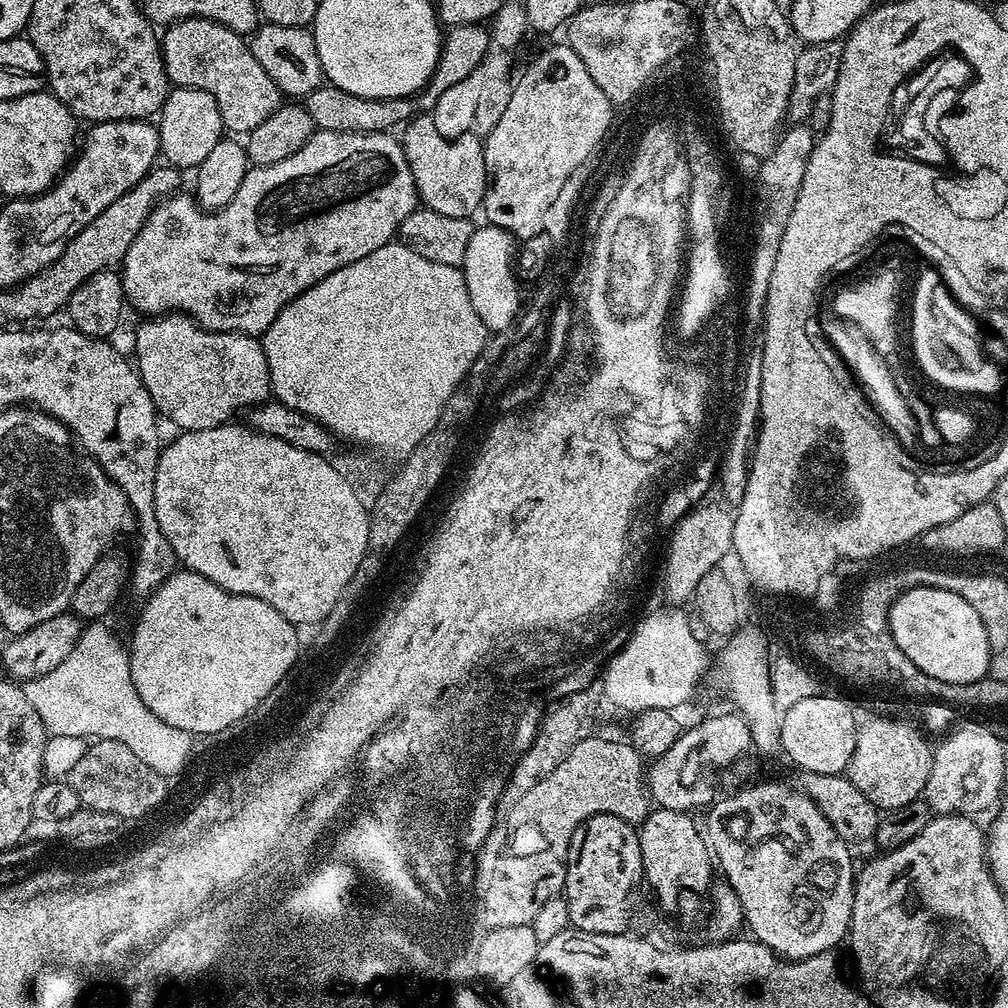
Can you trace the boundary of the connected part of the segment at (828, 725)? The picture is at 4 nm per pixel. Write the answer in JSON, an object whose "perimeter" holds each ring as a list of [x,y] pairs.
{"perimeter":[[[817,694],[802,698],[802,702],[783,709],[780,716],[780,752],[788,755],[801,768],[801,773],[839,776],[853,754],[857,727],[858,719],[842,697]]]}

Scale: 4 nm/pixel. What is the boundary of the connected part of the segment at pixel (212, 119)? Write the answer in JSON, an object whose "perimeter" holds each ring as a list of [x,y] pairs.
{"perimeter":[[[173,87],[168,93],[166,102],[158,113],[160,129],[160,156],[171,167],[181,170],[194,170],[206,157],[210,150],[218,146],[226,129],[222,122],[222,114],[218,114],[218,102],[214,102],[214,94],[206,94],[206,90]]]}

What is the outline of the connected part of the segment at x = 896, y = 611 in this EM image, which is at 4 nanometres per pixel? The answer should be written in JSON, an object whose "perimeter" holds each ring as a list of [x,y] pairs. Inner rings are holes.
{"perimeter":[[[921,586],[903,592],[888,609],[886,628],[890,633],[891,643],[893,640],[897,644],[895,647],[898,651],[906,654],[918,670],[928,674],[930,678],[946,683],[972,683],[989,675],[992,659],[988,649],[986,626],[982,626],[980,612],[974,610],[974,606],[966,602],[966,598],[950,590],[942,590],[939,586]]]}

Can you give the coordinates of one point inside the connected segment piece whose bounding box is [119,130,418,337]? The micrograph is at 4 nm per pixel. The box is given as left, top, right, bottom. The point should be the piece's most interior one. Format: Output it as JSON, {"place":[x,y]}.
{"place":[233,269]}

